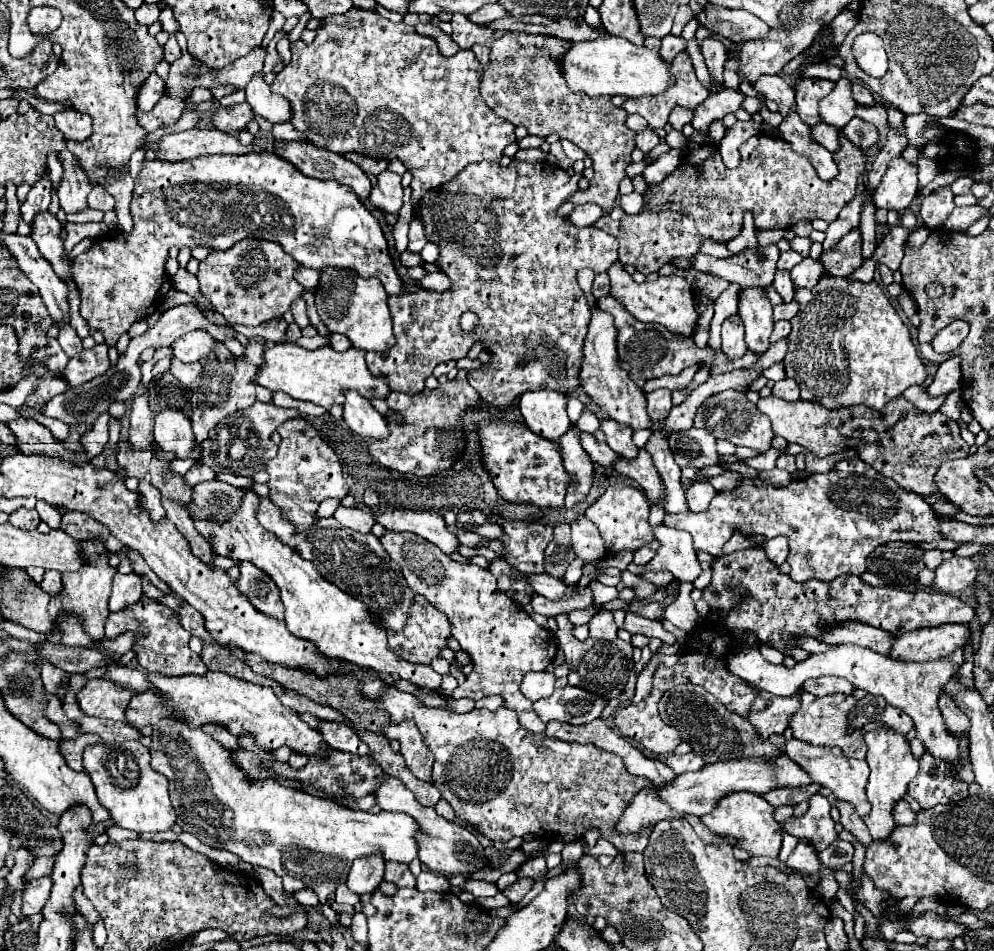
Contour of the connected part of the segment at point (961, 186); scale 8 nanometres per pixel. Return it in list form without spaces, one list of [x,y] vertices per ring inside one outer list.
[[[960,175],[960,177],[950,185],[950,189],[952,189],[954,195],[962,195],[962,193],[970,193],[972,185],[974,185],[974,179],[972,179],[972,177]]]

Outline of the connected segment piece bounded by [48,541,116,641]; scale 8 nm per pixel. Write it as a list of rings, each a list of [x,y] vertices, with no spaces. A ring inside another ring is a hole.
[[[82,541],[82,551],[88,557],[86,567],[82,571],[76,571],[76,573],[64,573],[62,575],[64,589],[62,589],[60,595],[56,595],[56,597],[50,599],[48,613],[50,613],[50,617],[54,621],[60,619],[62,615],[78,617],[82,621],[82,627],[90,635],[90,639],[102,641],[104,639],[104,621],[106,621],[106,617],[110,613],[108,599],[110,599],[112,577],[114,577],[116,569],[112,569],[108,565],[108,551],[104,549],[104,545],[100,541]],[[100,565],[108,565],[108,567],[100,567]]]

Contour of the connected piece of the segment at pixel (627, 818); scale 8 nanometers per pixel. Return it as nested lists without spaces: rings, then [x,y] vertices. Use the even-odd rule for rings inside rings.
[[[782,755],[780,759],[774,759],[770,763],[764,763],[760,759],[734,759],[734,761],[718,761],[712,765],[704,765],[700,771],[694,773],[680,773],[674,777],[674,781],[668,781],[666,785],[650,785],[644,787],[636,797],[630,801],[630,805],[624,809],[616,833],[620,835],[638,835],[642,829],[654,827],[662,819],[672,817],[686,817],[696,815],[702,817],[718,805],[722,797],[728,797],[730,793],[738,791],[752,791],[752,793],[766,793],[774,787],[804,787],[812,783],[808,773],[790,761],[790,757]]]

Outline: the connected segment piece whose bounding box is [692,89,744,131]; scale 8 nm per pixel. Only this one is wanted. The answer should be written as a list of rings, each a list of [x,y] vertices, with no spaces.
[[[722,89],[718,93],[708,95],[708,99],[702,101],[702,105],[698,105],[694,111],[694,119],[692,119],[694,129],[708,131],[712,121],[738,111],[742,101],[744,101],[744,93],[738,89]]]

